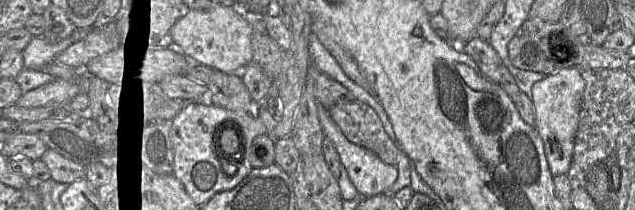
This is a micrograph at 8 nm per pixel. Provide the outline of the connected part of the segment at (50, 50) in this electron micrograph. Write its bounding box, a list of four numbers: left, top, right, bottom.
[22,36,74,70]

